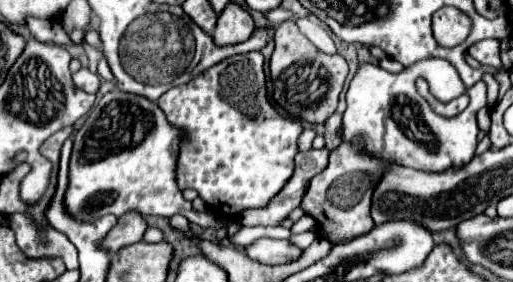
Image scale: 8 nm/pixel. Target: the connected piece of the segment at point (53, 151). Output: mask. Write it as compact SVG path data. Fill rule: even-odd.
M63 128L63 132L55 132L55 136L51 136L43 146L41 146L41 154L53 162L53 166L59 164L59 156L61 156L61 146L63 142L75 132L75 128Z

